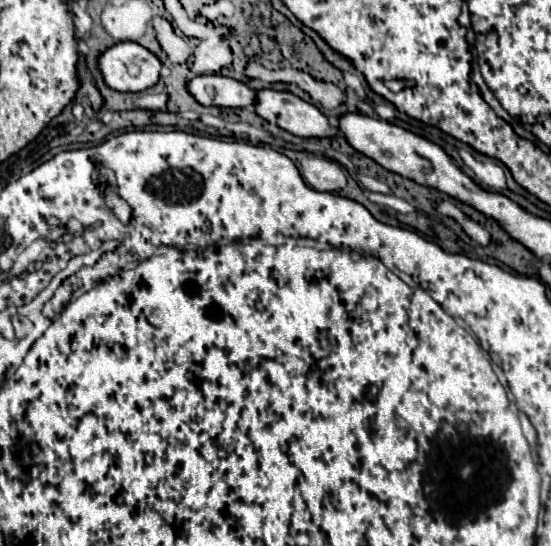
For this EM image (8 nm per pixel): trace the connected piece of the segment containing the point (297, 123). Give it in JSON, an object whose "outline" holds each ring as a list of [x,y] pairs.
{"outline":[[[256,91],[254,111],[272,125],[278,125],[298,137],[334,137],[338,133],[314,105],[286,91]]]}

